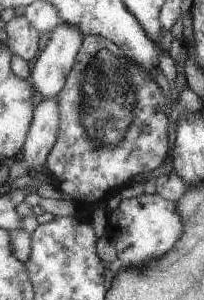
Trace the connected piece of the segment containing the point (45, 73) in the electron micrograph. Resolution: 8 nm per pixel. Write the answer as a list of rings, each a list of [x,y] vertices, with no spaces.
[[[62,22],[51,31],[50,40],[38,54],[28,77],[44,99],[55,98],[60,93],[83,38],[76,28]]]

